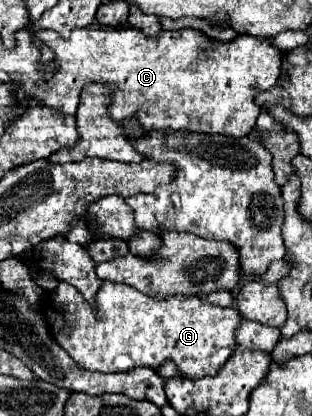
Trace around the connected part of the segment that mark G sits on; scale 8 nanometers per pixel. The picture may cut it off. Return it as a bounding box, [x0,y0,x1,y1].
[40,280,242,378]

